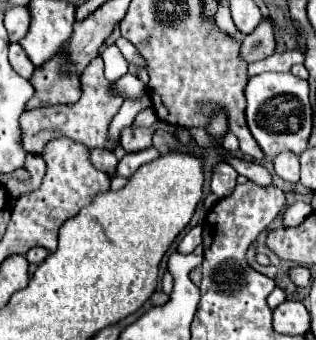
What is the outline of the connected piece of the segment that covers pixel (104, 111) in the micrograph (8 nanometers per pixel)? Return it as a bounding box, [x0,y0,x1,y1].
[20,57,124,155]

